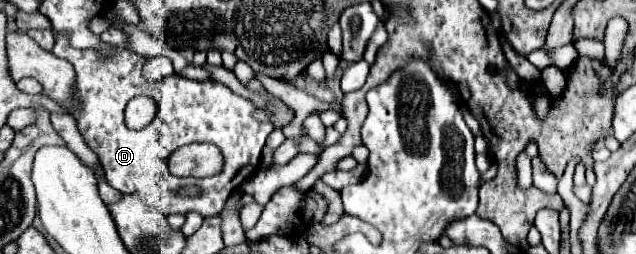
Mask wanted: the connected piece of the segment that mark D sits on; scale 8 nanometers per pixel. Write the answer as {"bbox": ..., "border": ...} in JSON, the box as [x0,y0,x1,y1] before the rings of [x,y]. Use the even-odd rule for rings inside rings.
{"bbox":[53,29,273,217],"border":[[[117,29],[103,31],[101,41],[113,47],[113,57],[103,59],[99,57],[97,49],[73,49],[65,37],[57,37],[53,55],[69,61],[75,69],[73,89],[79,109],[73,111],[73,117],[85,143],[97,153],[105,169],[107,183],[119,193],[137,191],[151,207],[157,207],[165,215],[187,215],[191,211],[199,213],[201,217],[219,215],[231,191],[241,189],[241,185],[253,173],[257,173],[257,163],[261,161],[261,151],[265,139],[273,131],[273,125],[257,121],[253,117],[253,101],[233,93],[219,81],[193,81],[179,75],[171,75],[155,83],[143,79],[141,69],[147,57],[127,51],[125,39]],[[135,95],[147,95],[157,103],[155,119],[141,131],[131,131],[123,121],[123,109]],[[189,143],[213,143],[219,147],[225,157],[225,169],[203,179],[171,175],[167,165],[169,155]],[[185,185],[199,185],[203,189],[201,197],[179,197],[177,189]]]}

